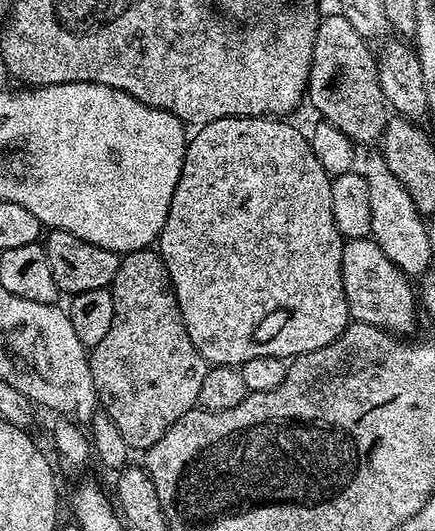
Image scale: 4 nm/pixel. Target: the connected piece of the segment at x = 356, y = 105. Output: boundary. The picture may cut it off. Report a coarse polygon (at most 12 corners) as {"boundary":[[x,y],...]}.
{"boundary":[[345,17],[317,26],[307,90],[359,145],[389,108],[377,57]]}

